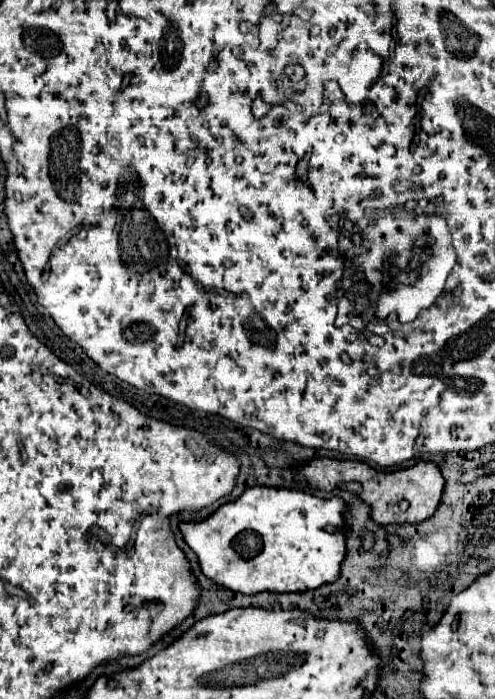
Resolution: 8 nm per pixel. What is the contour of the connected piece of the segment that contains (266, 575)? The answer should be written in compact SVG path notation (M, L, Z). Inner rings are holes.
M252 487L246 489L238 499L224 503L202 521L180 521L180 531L188 547L196 553L202 573L228 591L242 595L256 595L262 591L306 591L338 579L346 545L338 531L330 533L326 527L340 527L344 509L346 505L340 497L320 499L316 495L294 489Z

